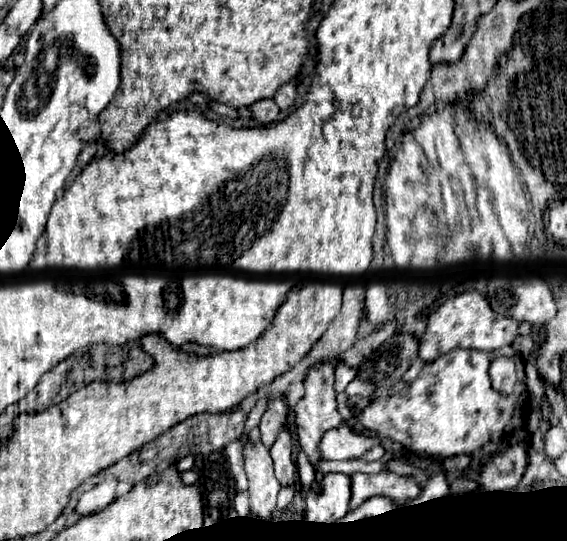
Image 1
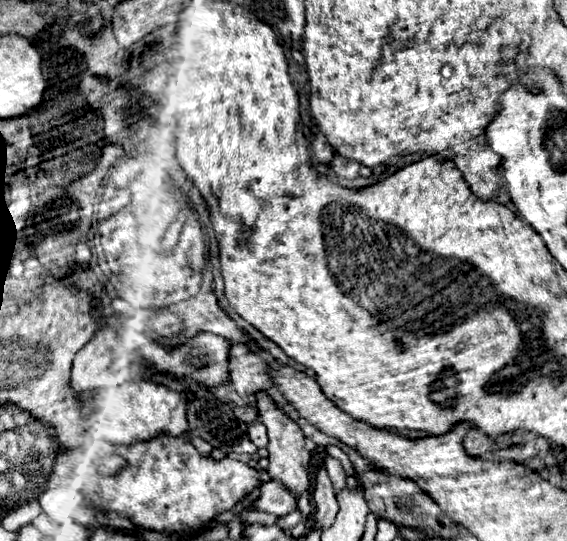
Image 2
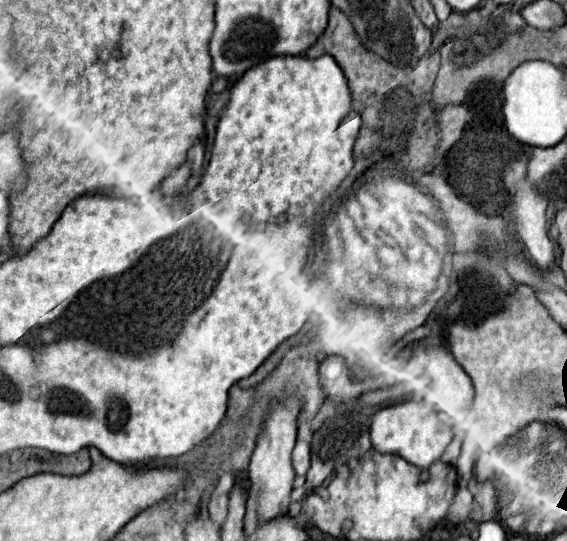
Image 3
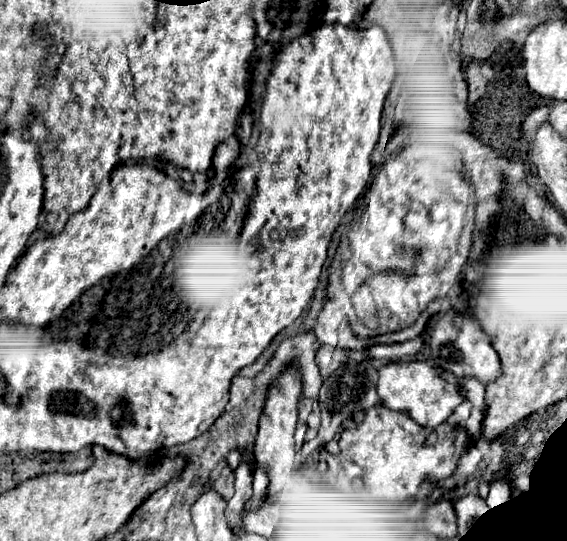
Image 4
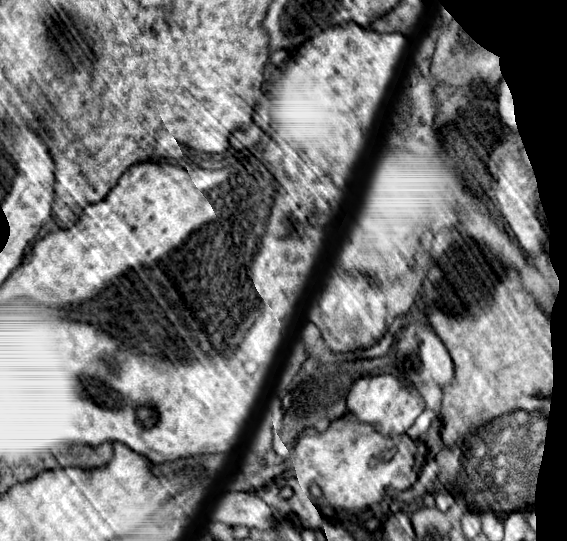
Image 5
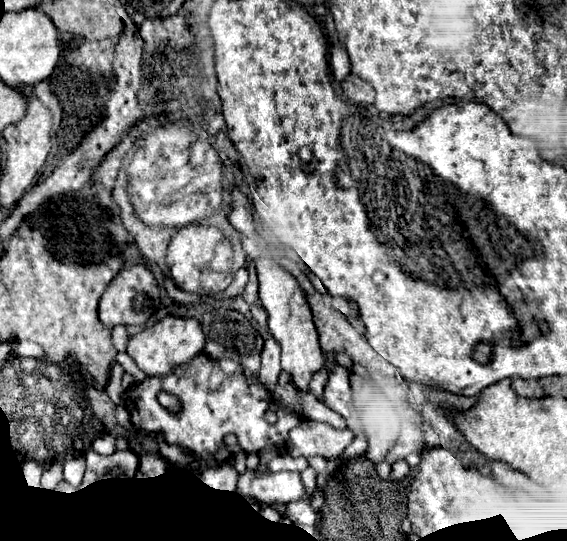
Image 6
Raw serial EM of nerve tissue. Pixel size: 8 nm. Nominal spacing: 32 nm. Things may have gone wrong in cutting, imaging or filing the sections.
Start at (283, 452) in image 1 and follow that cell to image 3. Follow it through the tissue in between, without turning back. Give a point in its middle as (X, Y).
(233, 536)

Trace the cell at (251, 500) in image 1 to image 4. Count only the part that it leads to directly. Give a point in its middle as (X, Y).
(210, 512)

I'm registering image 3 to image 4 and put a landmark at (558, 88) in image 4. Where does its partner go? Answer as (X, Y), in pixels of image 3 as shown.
(537, 132)

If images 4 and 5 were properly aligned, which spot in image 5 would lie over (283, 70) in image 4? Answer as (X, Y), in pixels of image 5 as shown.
(298, 71)

